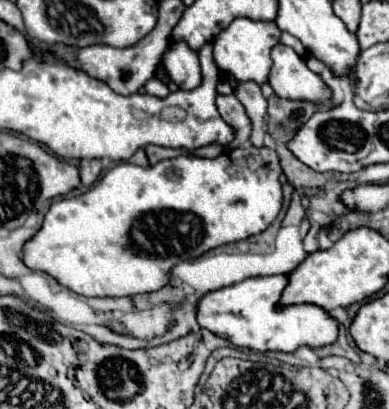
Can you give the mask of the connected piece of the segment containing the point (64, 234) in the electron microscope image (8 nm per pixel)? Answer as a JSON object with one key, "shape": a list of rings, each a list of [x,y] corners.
{"shape":[[[255,146],[227,150],[213,160],[179,156],[147,168],[123,162],[111,168],[89,192],[51,204],[41,228],[23,244],[23,264],[53,276],[61,286],[87,298],[155,292],[169,282],[169,270],[177,262],[199,258],[221,244],[263,232],[281,210],[279,176],[281,166],[275,150]]]}

